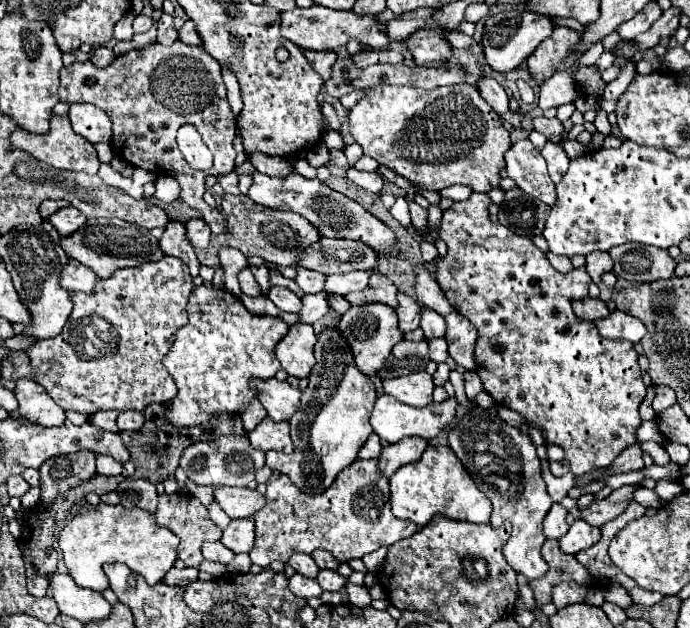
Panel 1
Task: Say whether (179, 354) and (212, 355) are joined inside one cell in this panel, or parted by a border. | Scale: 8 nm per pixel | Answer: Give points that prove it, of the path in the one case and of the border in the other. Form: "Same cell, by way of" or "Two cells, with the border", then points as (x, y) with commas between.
Same cell, by way of (195, 353)

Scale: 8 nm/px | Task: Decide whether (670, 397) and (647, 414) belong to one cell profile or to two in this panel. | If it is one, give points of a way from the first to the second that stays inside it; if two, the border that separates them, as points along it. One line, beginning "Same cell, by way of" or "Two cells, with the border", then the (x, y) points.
Two cells, with the border (655, 385), (655, 398), (652, 402), (652, 406), (653, 409), (656, 411), (657, 415)

